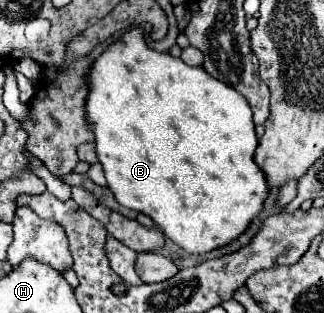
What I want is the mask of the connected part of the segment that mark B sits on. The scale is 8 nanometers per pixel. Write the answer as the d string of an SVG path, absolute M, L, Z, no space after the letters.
M133 28L123 34L123 38L115 40L111 46L105 48L105 52L91 64L91 70L85 76L87 80L87 98L85 98L85 120L89 122L89 128L93 130L95 136L95 154L99 164L103 166L107 184L111 192L117 196L115 200L131 210L143 212L153 218L153 222L165 232L169 240L173 240L177 246L191 254L203 254L213 248L219 248L233 238L237 238L245 228L249 226L251 218L257 216L263 208L263 202L267 198L267 184L263 172L255 166L253 162L253 152L257 148L257 136L255 136L255 124L253 124L253 110L251 106L243 100L243 96L235 90L231 90L227 84L211 78L201 66L187 66L181 58L173 58L171 54L157 52L147 46L145 42L145 30L143 28Z

